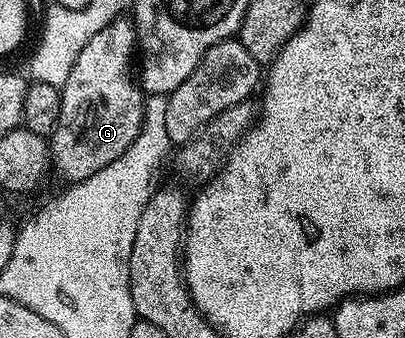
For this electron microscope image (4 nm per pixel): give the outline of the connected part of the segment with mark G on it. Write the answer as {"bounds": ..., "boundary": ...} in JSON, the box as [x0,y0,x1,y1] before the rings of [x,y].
{"bounds":[48,17,146,183],"boundary":[[[128,17],[116,18],[103,32],[95,32],[87,40],[79,60],[71,68],[65,85],[60,87],[61,107],[59,124],[48,139],[49,155],[54,169],[59,170],[66,183],[87,180],[99,168],[107,168],[111,160],[119,160],[131,140],[139,136],[143,124],[146,95],[143,93],[135,70],[129,65],[135,62],[137,32]]]}

